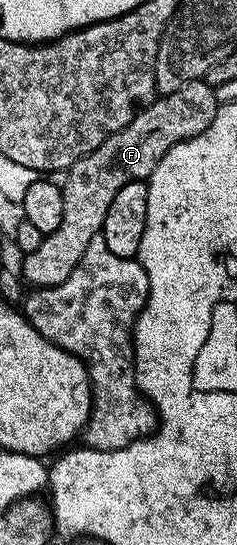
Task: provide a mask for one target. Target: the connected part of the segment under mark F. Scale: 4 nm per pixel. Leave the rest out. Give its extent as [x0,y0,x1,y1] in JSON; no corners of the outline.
[21,79,218,288]

